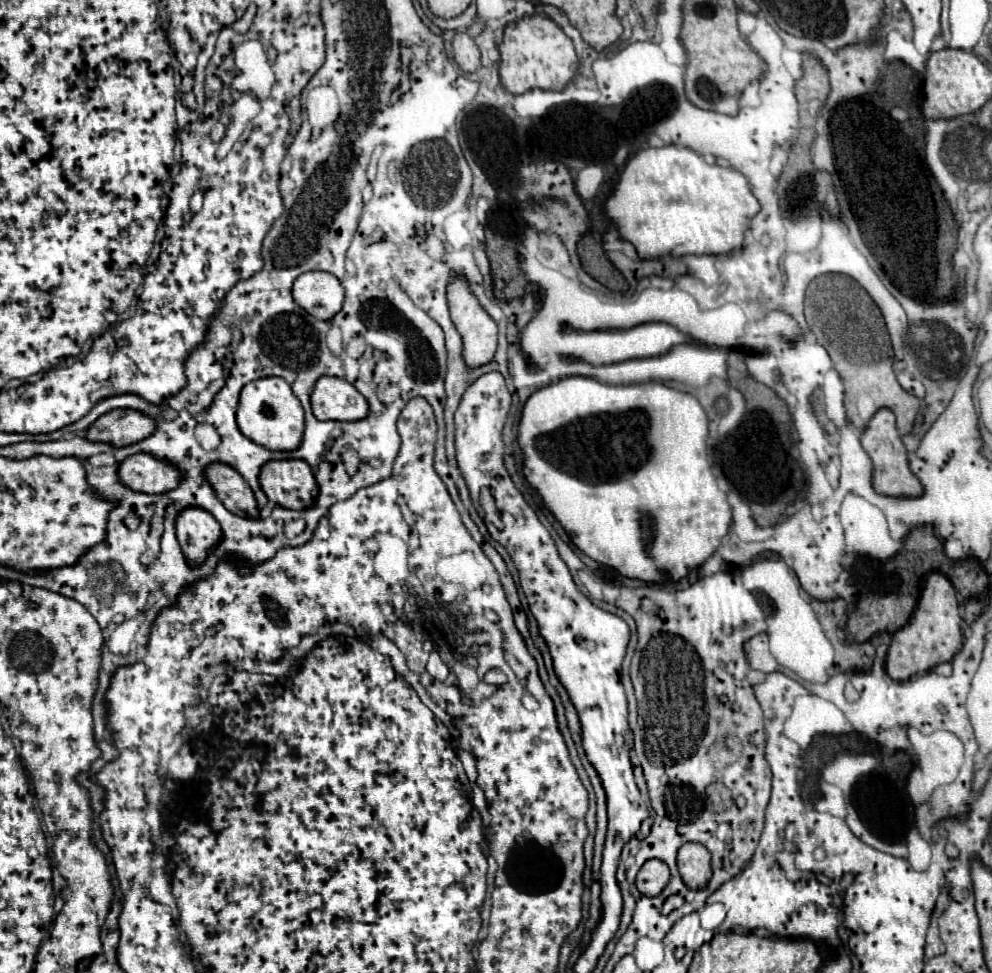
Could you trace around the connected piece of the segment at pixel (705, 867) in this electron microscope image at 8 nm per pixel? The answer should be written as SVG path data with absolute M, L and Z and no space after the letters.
M688 842L678 850L678 870L688 888L704 888L712 876L710 852L696 842Z

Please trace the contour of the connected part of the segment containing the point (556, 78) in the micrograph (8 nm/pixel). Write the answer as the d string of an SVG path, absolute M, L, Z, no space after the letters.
M526 16L520 22L506 26L504 40L500 44L500 82L512 94L522 94L532 88L564 90L578 68L578 56L572 40L562 28L546 16Z

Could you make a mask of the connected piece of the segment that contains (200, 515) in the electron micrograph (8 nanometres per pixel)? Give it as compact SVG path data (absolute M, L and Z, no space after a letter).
M186 508L178 514L176 536L188 566L196 568L196 564L204 564L212 548L220 544L222 528L210 512L204 512L202 508Z

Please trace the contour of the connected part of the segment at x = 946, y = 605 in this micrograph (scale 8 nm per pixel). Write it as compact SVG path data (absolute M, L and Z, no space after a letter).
M938 572L928 574L914 616L910 618L910 624L898 630L892 638L892 646L886 658L886 672L894 680L908 680L910 676L932 670L936 664L950 662L960 648L962 648L962 628L954 588L946 576Z

